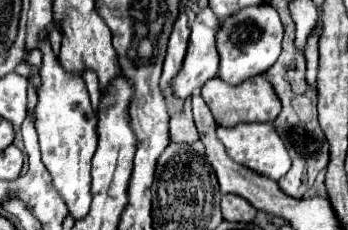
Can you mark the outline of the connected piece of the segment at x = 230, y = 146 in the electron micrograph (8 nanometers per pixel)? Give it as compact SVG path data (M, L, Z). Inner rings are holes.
M268 122L266 124L238 124L234 128L218 126L216 136L224 144L226 154L234 162L238 162L238 164L262 174L262 176L268 176L272 180L280 180L290 170L290 156L284 148L284 142L278 138L274 126Z

